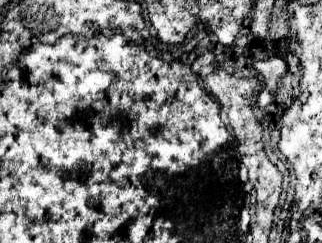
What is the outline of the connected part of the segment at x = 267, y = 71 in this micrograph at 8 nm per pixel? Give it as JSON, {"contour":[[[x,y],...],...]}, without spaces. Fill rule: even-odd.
{"contour":[[[270,57],[266,61],[256,61],[254,69],[258,71],[258,75],[264,79],[264,87],[270,93],[276,93],[280,87],[280,79],[286,75],[288,71],[288,63],[280,57]]]}

